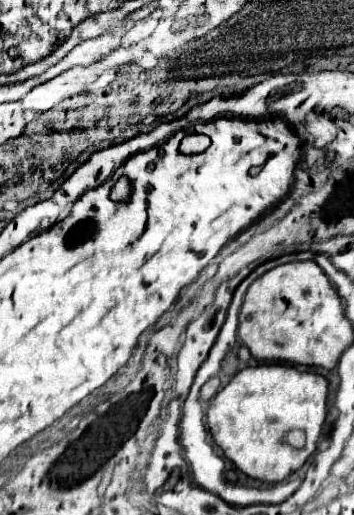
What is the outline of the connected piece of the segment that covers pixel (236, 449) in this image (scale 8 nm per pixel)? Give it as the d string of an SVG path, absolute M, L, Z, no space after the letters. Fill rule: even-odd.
M260 364L240 370L214 396L206 416L214 442L244 474L262 482L280 482L292 472L296 472L316 452L316 442L322 434L322 424L326 420L326 406L328 406L328 378L324 378L322 374L300 372L290 364ZM292 430L302 430L306 434L306 442L302 448L294 448L292 444L284 442L286 434Z

